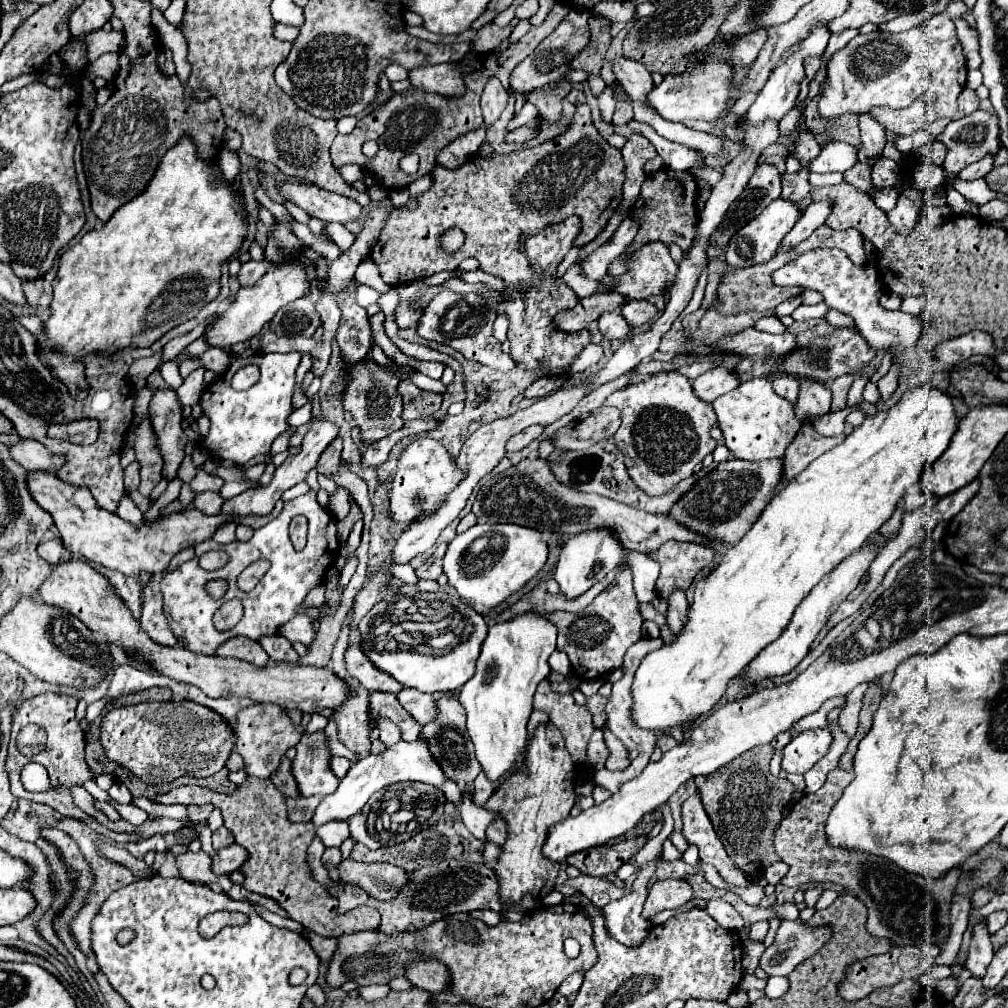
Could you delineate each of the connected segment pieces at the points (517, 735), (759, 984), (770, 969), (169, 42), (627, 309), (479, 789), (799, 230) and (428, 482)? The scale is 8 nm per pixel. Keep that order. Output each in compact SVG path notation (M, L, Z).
M540 613L518 615L510 623L492 625L488 631L476 675L460 689L458 701L468 715L466 727L476 747L476 759L490 781L500 783L526 767L526 725L532 713L532 697L538 683L550 673L548 657L554 649L556 627Z
M744 975L740 982L740 987L746 991L751 989L764 990L767 980L759 979L755 975Z
M800 919L782 921L774 943L760 959L760 967L770 977L786 977L798 963L802 963L802 959L808 959L810 953L818 951L818 947L826 943L826 935L830 935L830 931L810 931L810 927L804 927Z
M152 9L150 13L152 17L152 25L160 35L160 41L164 47L168 47L174 53L174 65L176 65L176 77L182 81L182 85L186 87L188 81L188 69L190 63L186 61L186 39L182 35L182 31L174 25L170 25L160 9Z
M626 299L620 309L622 309L624 319L632 327L640 327L640 325L648 323L658 313L658 309L650 301L644 301L644 299L642 301L640 299Z
M478 775L476 781L474 781L474 785L476 785L474 803L476 803L478 807L484 807L484 803L490 799L490 795L492 795L492 791L494 791L494 783L490 783L484 775Z
M824 199L824 201L816 201L810 203L806 207L806 211L802 213L802 217L796 221L796 227L784 237L782 247L794 247L798 243L802 243L804 239L808 239L808 235L812 235L820 225L824 225L824 221L828 219L828 215L832 213L832 201Z
M418 437L406 445L398 457L398 469L392 475L392 487L388 491L390 499L390 519L394 523L418 523L424 517L438 511L446 501L448 493L466 477L466 471L458 469L446 447L432 437Z

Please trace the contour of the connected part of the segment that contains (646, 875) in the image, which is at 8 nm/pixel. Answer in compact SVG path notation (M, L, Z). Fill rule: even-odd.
M656 857L648 865L636 869L636 879L634 879L628 895L624 895L622 899L618 899L602 909L610 935L628 947L636 947L648 937L650 921L642 919L640 913L642 913L642 905L646 901L648 881L654 877L656 863L660 859L662 857Z

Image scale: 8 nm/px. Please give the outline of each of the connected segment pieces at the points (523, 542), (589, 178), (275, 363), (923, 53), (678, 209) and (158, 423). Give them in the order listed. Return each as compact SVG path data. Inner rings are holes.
M474 525L466 533L456 535L448 545L444 555L444 573L448 577L448 585L454 587L474 611L484 615L520 591L546 565L546 561L548 545L542 541L540 531L520 525ZM476 539L482 543L486 541L486 545L480 547L474 557L468 557L468 563L464 563L466 547Z
M578 105L568 131L548 143L530 149L520 149L508 155L494 153L492 157L476 155L472 159L474 161L466 161L458 169L444 169L436 165L432 171L432 187L418 197L416 209L394 209L390 213L390 219L386 221L386 227L382 229L378 243L372 247L374 263L378 265L384 283L398 287L408 281L430 277L438 271L452 271L460 265L460 261L474 257L478 259L480 269L484 273L500 277L506 287L532 287L538 283L538 279L542 279L542 275L546 275L546 271L538 273L530 267L530 259L522 253L522 237L540 233L548 225L578 215L582 227L578 239L574 241L574 247L590 243L608 225L612 213L616 211L624 183L622 155L618 149L610 147L596 131L596 127L590 121L588 105ZM450 227L460 227L466 237L464 245L454 253L444 251L440 245L440 237Z
M256 353L248 359L237 359L227 372L236 372L241 362L254 363L260 367L260 379L248 391L234 391L230 387L230 375L220 377L212 385L212 399L200 399L202 413L210 419L210 435L204 437L202 445L212 453L212 457L228 459L246 465L256 455L266 455L272 441L288 429L288 417L292 413L292 393L296 369L302 355L291 353Z
M936 15L924 21L922 25L904 31L904 33L890 33L890 31L872 31L872 33L860 33L854 37L844 49L836 51L832 59L828 61L828 73L826 81L822 83L820 93L820 113L822 117L838 117L844 113L856 113L862 115L874 105L888 105L892 109L904 109L910 107L918 97L926 95L934 105L928 105L926 117L930 121L934 119L954 119L958 113L956 99L962 93L966 85L966 59L962 53L962 45L956 35L956 27L950 17Z
M662 167L658 171L658 187L654 179L646 179L638 201L630 211L630 219L636 221L640 229L624 253L634 255L634 251L652 241L660 241L667 246L676 243L683 252L686 252L691 247L696 233L696 221L698 221L696 201L698 201L696 177L688 171L672 171L670 167Z
M162 389L162 391L154 391L154 397L152 397L152 403L150 403L150 421L152 421L152 427L154 427L154 433L158 437L158 449L160 449L160 455L164 459L164 469L162 469L162 477L172 481L176 479L176 471L184 459L184 451L186 451L186 445L188 445L188 437L184 433L184 429L180 427L182 423L182 405L178 403L176 399L176 393L170 391L170 389Z

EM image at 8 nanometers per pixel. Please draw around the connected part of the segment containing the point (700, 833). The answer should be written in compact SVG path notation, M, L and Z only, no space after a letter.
M692 793L682 803L682 821L684 821L684 837L688 843L694 843L698 847L700 861L714 865L720 871L720 875L736 887L750 885L746 875L738 875L738 867L734 867L734 861L726 855L720 839L714 835L712 823L704 811L698 793Z

